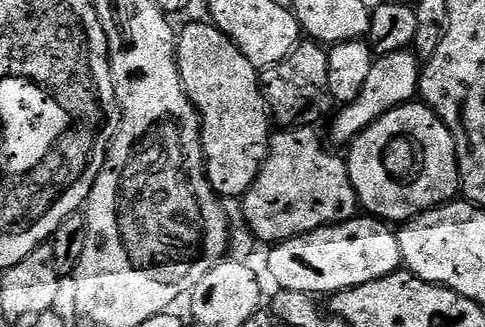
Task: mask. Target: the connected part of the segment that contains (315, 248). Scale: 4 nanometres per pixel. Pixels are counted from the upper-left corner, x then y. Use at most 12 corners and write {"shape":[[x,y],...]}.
{"shape":[[359,215],[279,241],[279,290],[333,295],[403,268],[397,232]]}

